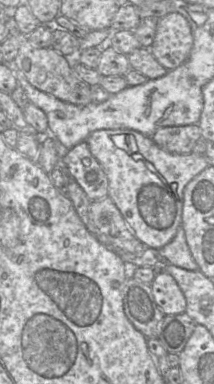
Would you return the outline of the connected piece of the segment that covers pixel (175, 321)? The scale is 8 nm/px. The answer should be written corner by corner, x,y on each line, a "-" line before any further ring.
187,314
165,315
160,324
159,341
172,354
179,354
191,337
197,323

